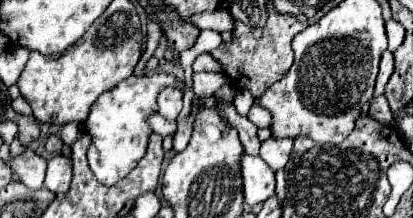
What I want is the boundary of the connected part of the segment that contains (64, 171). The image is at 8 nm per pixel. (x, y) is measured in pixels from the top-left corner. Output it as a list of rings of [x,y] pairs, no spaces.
[[[55,155],[51,161],[49,161],[49,167],[47,167],[47,177],[45,177],[45,183],[43,187],[53,191],[55,195],[59,193],[65,193],[69,191],[69,185],[71,185],[71,163],[69,159],[65,159],[63,155]]]

